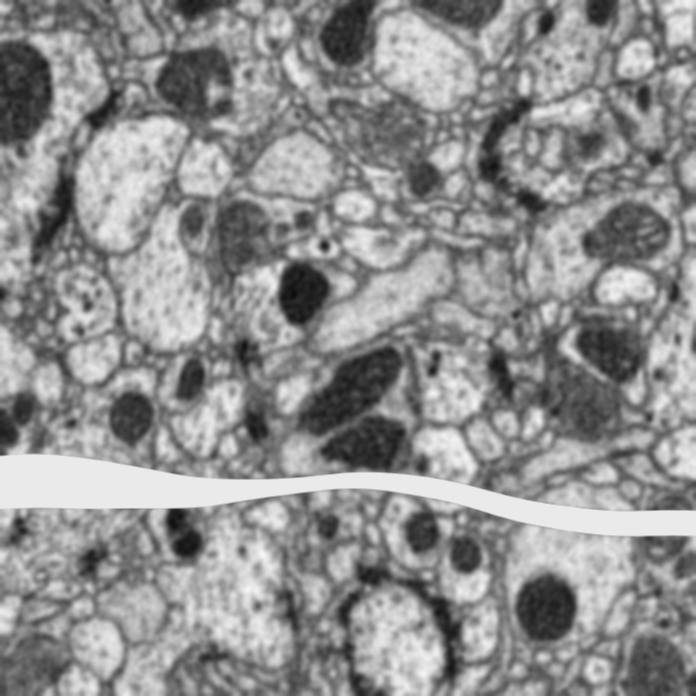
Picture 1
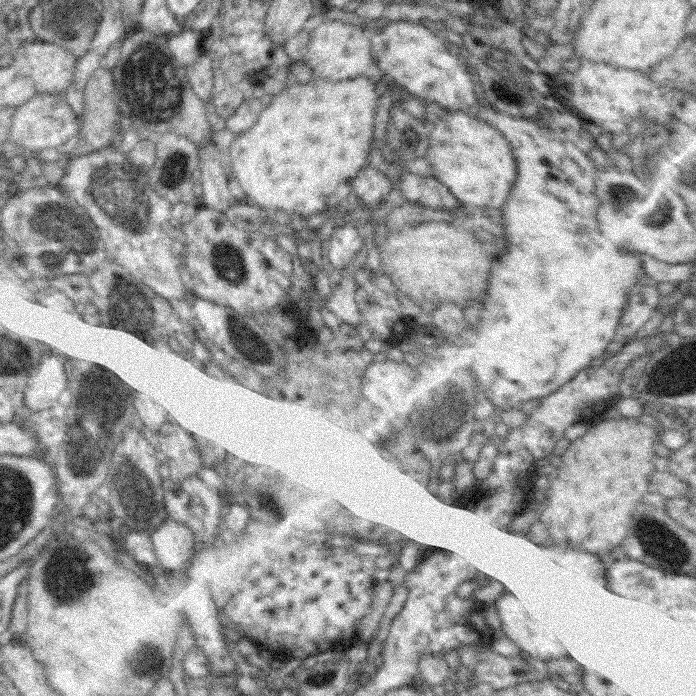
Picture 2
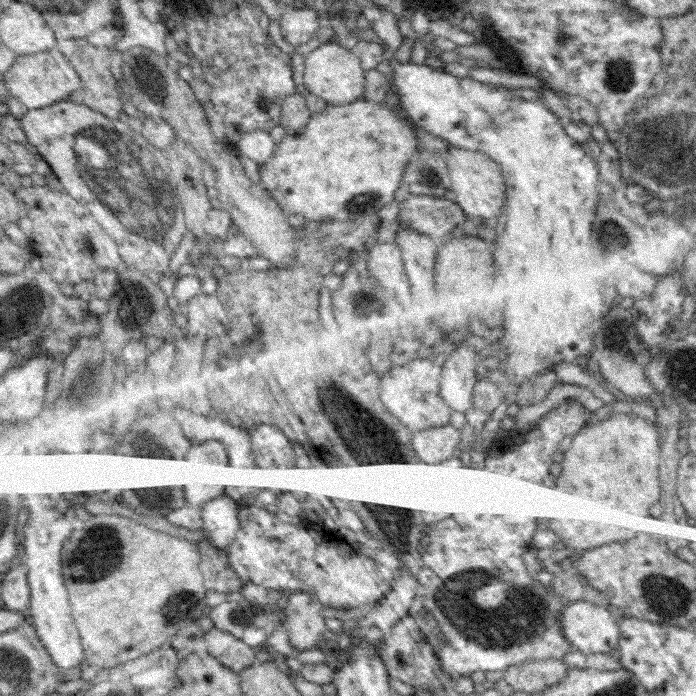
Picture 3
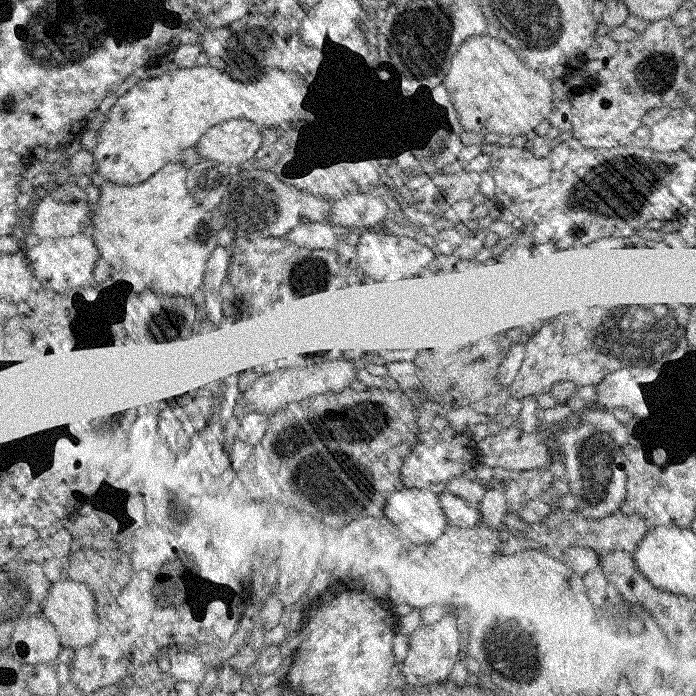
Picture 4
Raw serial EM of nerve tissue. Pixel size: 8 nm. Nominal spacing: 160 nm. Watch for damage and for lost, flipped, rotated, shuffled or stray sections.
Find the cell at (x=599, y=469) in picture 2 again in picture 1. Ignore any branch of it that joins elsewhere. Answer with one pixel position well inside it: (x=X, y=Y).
(x=416, y=60)

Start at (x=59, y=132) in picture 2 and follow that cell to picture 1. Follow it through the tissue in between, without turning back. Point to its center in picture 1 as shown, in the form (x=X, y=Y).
(x=100, y=643)

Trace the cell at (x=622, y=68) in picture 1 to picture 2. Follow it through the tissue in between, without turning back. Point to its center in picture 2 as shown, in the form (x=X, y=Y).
(x=540, y=633)

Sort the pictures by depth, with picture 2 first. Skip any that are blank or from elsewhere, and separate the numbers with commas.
2, 3, 4, 1

